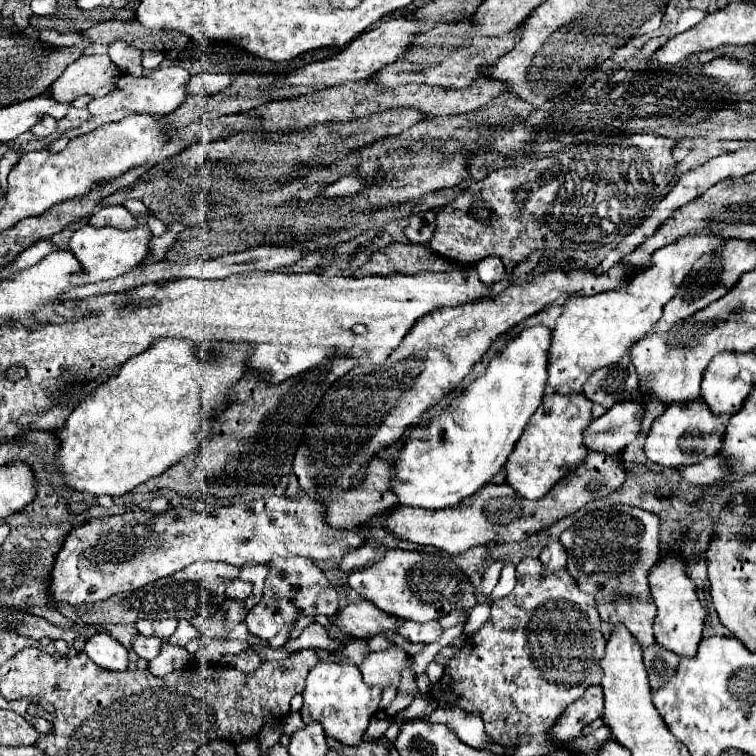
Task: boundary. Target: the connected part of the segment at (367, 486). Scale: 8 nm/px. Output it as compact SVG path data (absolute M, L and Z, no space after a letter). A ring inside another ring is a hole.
M372 457L372 461L368 463L368 467L362 473L362 483L358 487L346 489L342 499L324 501L324 507L326 507L324 519L328 521L328 525L332 525L336 529L352 529L354 525L364 525L374 515L382 515L384 511L398 505L396 495L392 493L392 489L388 489L390 479L392 479L392 465L380 457Z

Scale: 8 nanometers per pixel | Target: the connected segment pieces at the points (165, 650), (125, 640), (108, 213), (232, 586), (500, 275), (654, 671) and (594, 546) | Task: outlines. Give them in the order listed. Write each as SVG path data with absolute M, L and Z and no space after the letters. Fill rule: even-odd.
M164 641L158 657L154 657L148 663L148 669L150 669L150 673L162 677L162 675L166 675L166 673L170 673L174 669L186 667L190 663L190 659L192 659L192 655L184 647L174 647L168 641Z
M104 625L112 637L116 637L126 649L130 649L130 641L136 633L134 625Z
M102 205L100 211L90 217L90 223L96 227L116 225L118 229L130 229L134 225L134 217L124 205Z
M232 579L226 587L226 597L230 599L240 599L244 601L246 597L252 595L252 583L248 581L242 581L242 579Z
M486 257L480 261L480 265L474 265L474 269L478 271L480 281L486 281L488 287L508 277L508 271L504 269L500 257Z
M658 643L644 649L644 667L650 677L650 687L660 689L662 685L666 685L666 681L670 681L670 677L674 675L678 661L680 657L676 653L662 649L662 645Z
M614 505L614 507L590 511L560 535L560 543L566 547L566 553L568 553L568 571L572 573L580 589L590 593L596 601L602 601L604 597L612 597L612 595L650 599L648 571L660 559L658 529L660 529L660 519L656 517L656 513L648 513L638 507Z

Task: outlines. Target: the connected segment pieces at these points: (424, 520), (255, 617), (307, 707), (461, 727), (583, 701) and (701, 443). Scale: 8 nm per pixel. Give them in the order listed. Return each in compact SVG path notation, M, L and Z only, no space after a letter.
M590 451L584 459L582 465L576 467L576 471L570 471L568 475L564 475L552 489L548 495L540 497L540 499L526 499L526 497L520 497L508 483L488 483L484 485L478 493L474 493L472 497L468 497L466 501L462 501L460 505L454 505L454 507L448 507L448 509L440 509L440 511L428 511L428 509L412 509L412 507L396 507L394 511L390 511L388 515L384 515L384 529L394 535L394 537L400 537L400 539L408 539L412 543L418 543L418 545L432 545L432 547L438 547L438 549L444 549L448 553L462 553L470 547L476 547L476 545L488 545L488 543L508 543L508 541L524 541L528 539L530 535L538 533L540 529L552 525L554 521L566 517L566 515L572 515L574 511L578 511L580 507L584 507L586 503L594 501L594 499L600 499L608 493L612 493L614 489L618 489L622 483L624 483L624 477L626 477L626 471L624 471L624 465L620 461L618 455L604 455L604 453L596 453L596 451Z
M272 557L272 565L268 565L268 575L264 581L262 599L250 609L246 615L246 625L252 635L262 639L272 639L282 625L292 619L306 615L326 615L332 617L338 613L338 595L336 589L326 579L324 571L308 561L306 557Z
M318 663L308 679L306 687L302 691L304 705L300 709L300 715L304 723L308 721L320 721L324 727L324 733L334 737L340 743L346 745L358 745L364 737L364 731L368 729L370 717L378 711L382 689L380 687L368 687L356 665L338 665L338 663Z
M438 707L434 713L426 715L424 719L428 721L434 721L434 723L446 723L450 725L456 735L470 747L478 747L478 749L488 749L498 755L505 755L506 748L501 747L499 744L492 743L488 737L486 737L486 731L484 731L484 723L482 723L482 717L476 715L476 713L466 713L462 711L460 707Z
M594 685L586 689L585 694L574 701L564 717L558 719L558 723L550 729L552 735L556 737L556 745L564 745L578 737L582 729L598 719L604 711L604 695L601 686Z
M702 399L692 401L688 405L668 405L668 409L652 423L652 429L644 445L646 457L662 467L682 467L700 463L704 457L716 455L720 451L728 419L728 415L714 417Z

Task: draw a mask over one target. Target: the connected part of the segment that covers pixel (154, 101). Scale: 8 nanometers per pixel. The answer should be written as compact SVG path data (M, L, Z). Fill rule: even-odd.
M170 65L170 67L160 67L160 69L154 69L150 75L144 75L144 77L134 77L134 75L124 75L114 91L110 91L108 95L100 97L100 99L94 99L90 105L88 105L88 111L90 113L112 113L112 111L130 111L130 113L150 113L150 115L166 115L166 113L172 113L176 111L184 99L190 97L190 89L188 89L188 83L190 83L192 75L178 67L178 65Z

